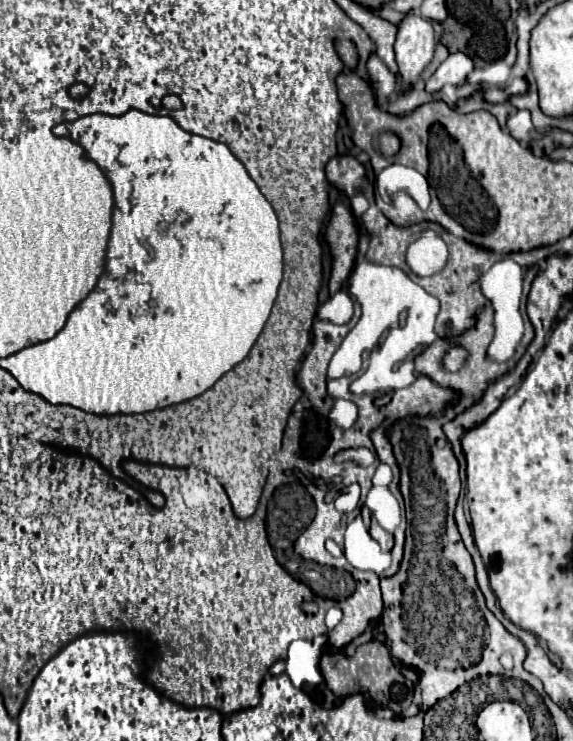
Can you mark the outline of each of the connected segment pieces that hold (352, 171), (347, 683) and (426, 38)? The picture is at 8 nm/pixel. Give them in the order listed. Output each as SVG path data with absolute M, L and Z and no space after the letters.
M335 155L333 159L329 159L325 169L329 183L337 185L337 189L347 193L349 197L361 187L365 175L365 167L359 163L357 157L351 155Z
M369 641L361 645L353 657L341 657L341 651L327 653L321 657L321 673L325 677L327 687L335 693L335 697L343 699L343 693L365 693L371 697L375 705L387 705L391 701L391 687L395 683L395 665L389 657L389 649L379 641Z
M409 11L397 25L395 55L405 83L415 83L425 65L433 59L433 25L415 11Z

